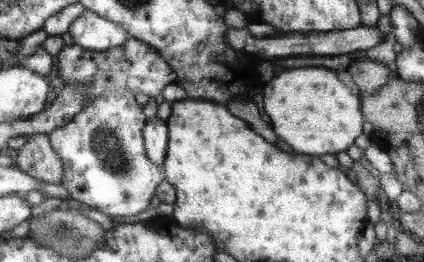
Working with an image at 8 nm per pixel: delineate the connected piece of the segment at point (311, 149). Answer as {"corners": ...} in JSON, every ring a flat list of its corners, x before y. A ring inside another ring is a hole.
{"corners":[[301,67,275,77,265,87,265,113,271,115,275,133,297,153,322,156,347,151,363,133,363,117,359,97,337,79,335,71,326,67]]}

